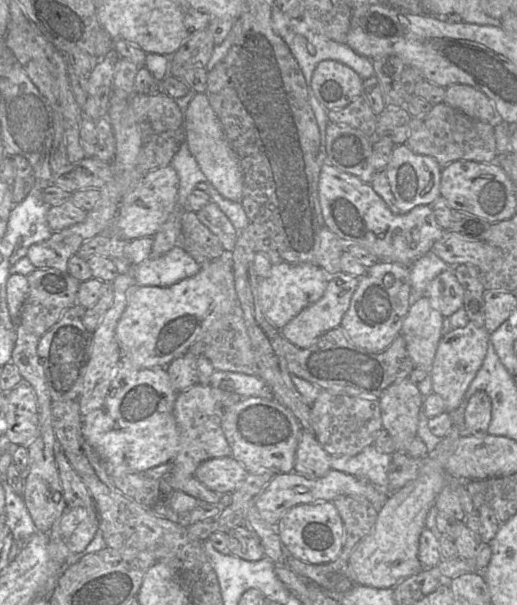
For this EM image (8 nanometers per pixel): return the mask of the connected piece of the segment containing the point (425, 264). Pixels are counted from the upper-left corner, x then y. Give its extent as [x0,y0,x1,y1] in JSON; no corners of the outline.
[408,251,451,305]

